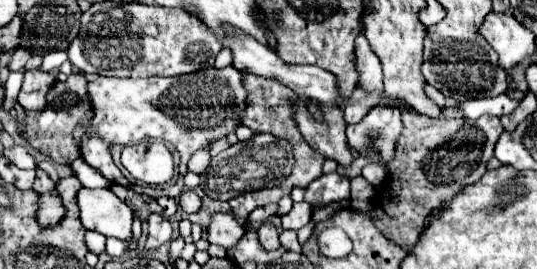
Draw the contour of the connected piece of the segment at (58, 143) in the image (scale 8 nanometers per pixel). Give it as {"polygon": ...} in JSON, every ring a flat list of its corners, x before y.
{"polygon":[[72,71,70,77,62,83,56,81,46,95,48,109,44,113,28,113,28,127,20,127,20,133,30,141,34,149,50,155,56,163,68,163,68,139,76,127,92,129,92,105,88,103,88,81,80,71]]}

